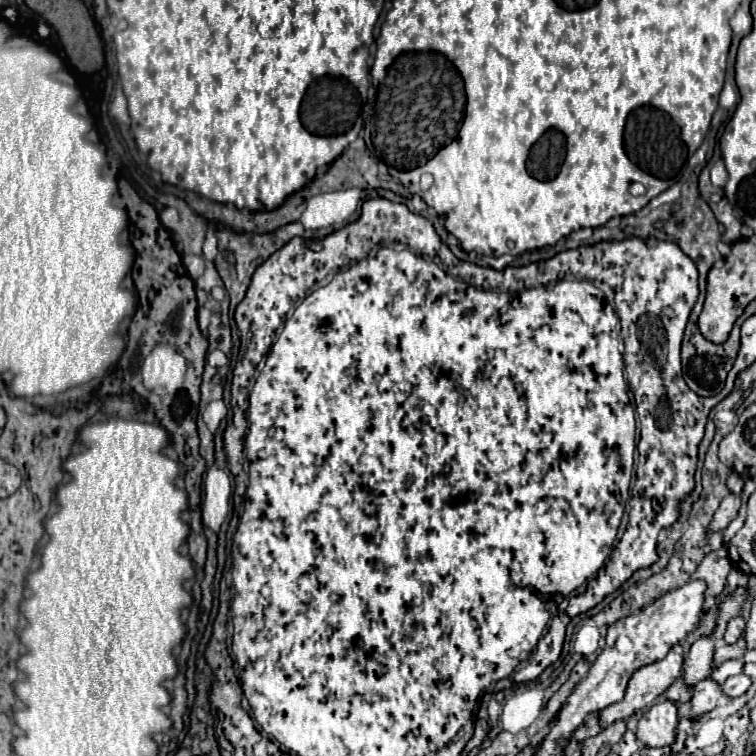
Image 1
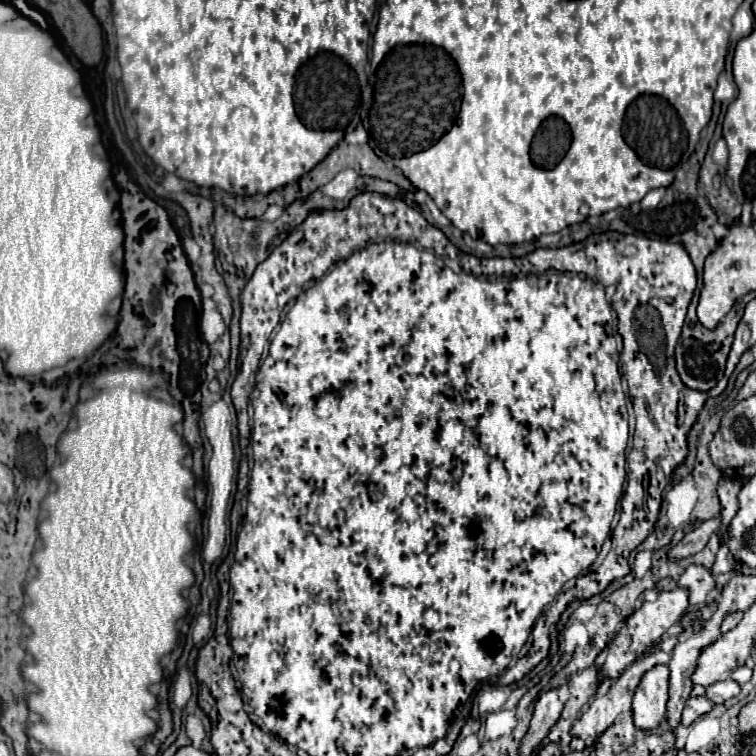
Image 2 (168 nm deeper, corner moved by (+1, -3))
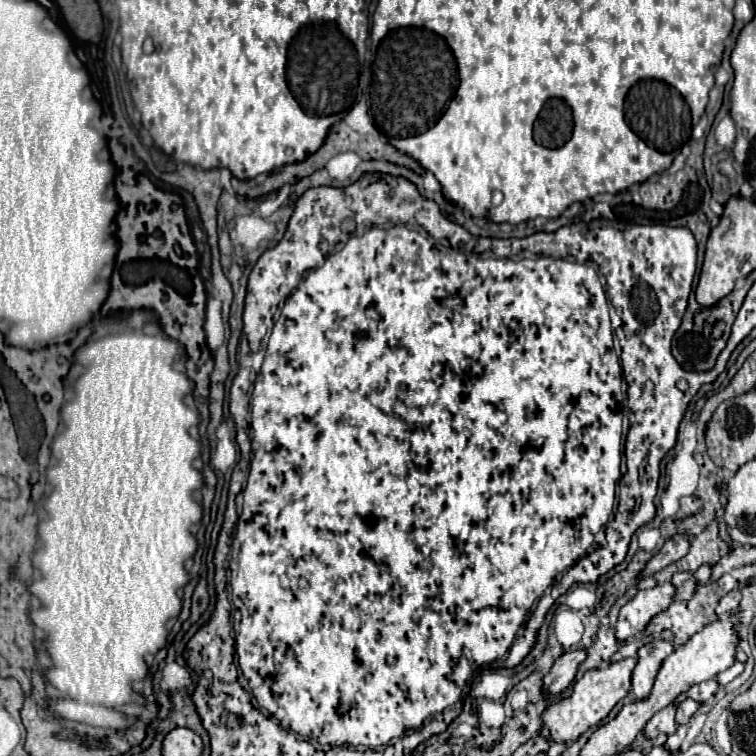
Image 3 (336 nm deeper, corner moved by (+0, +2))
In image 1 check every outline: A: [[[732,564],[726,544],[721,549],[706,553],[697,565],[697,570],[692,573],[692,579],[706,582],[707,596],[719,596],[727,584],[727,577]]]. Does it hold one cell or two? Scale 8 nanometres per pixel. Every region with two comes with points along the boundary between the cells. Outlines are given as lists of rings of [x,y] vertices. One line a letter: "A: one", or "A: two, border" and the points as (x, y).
A: one

